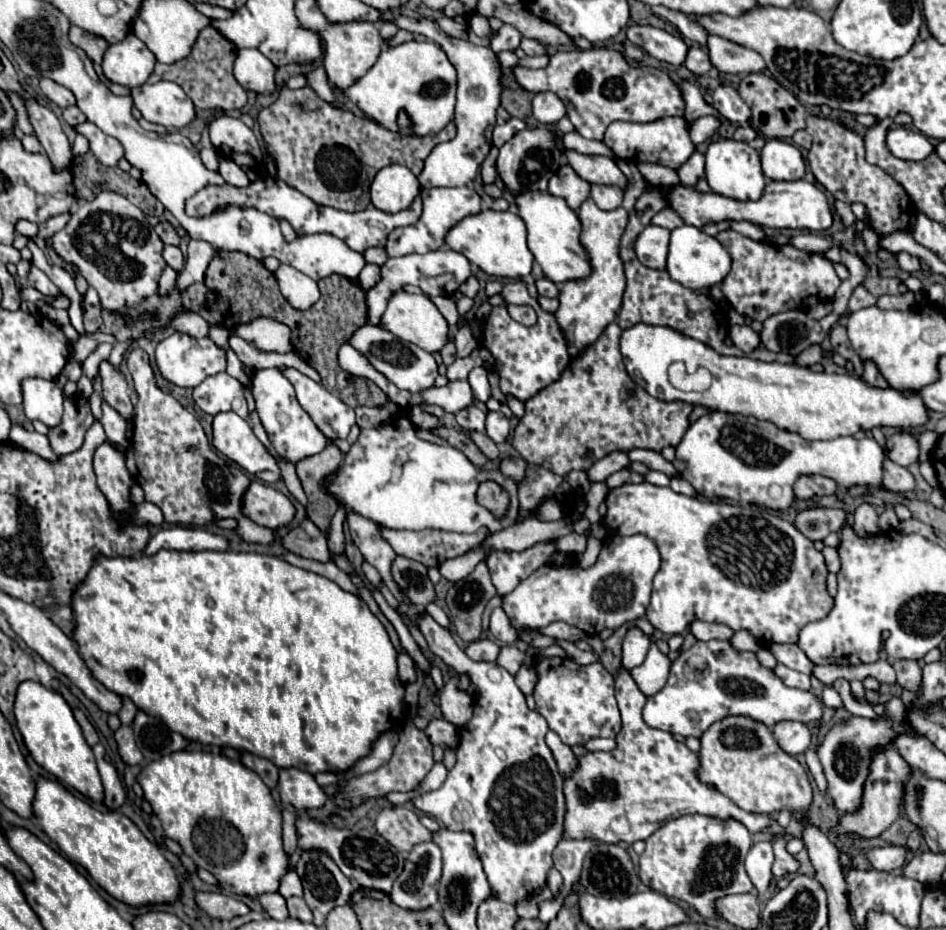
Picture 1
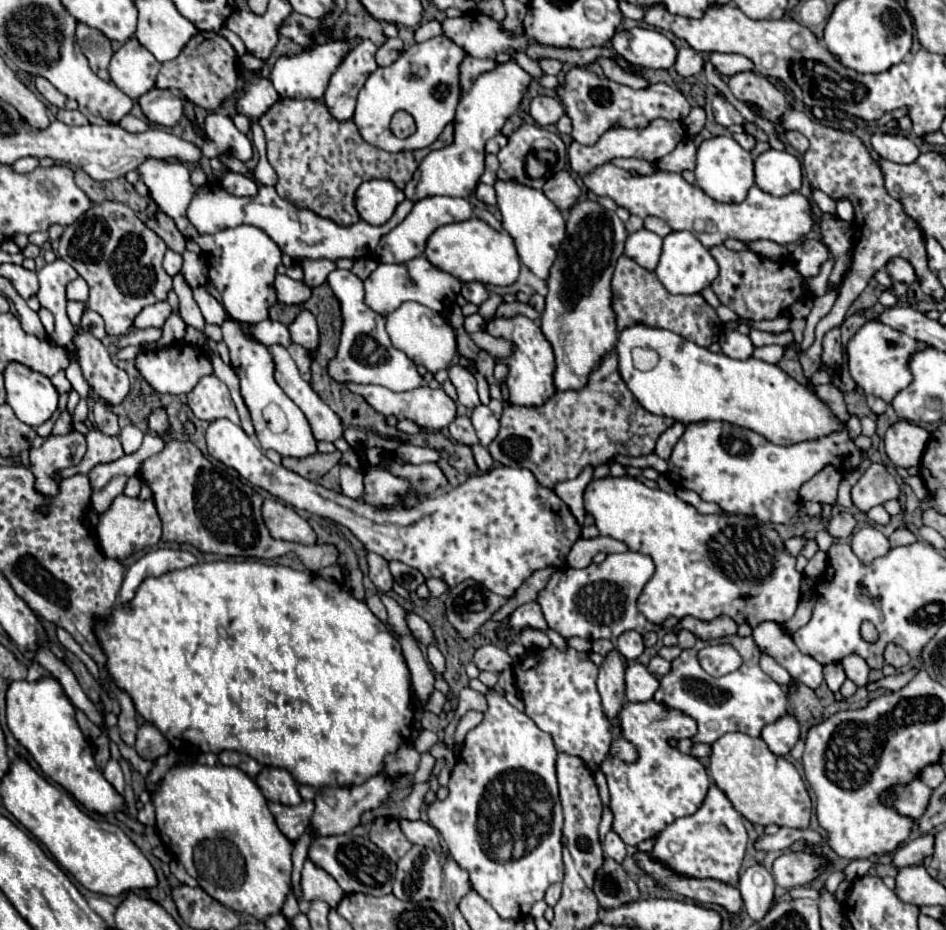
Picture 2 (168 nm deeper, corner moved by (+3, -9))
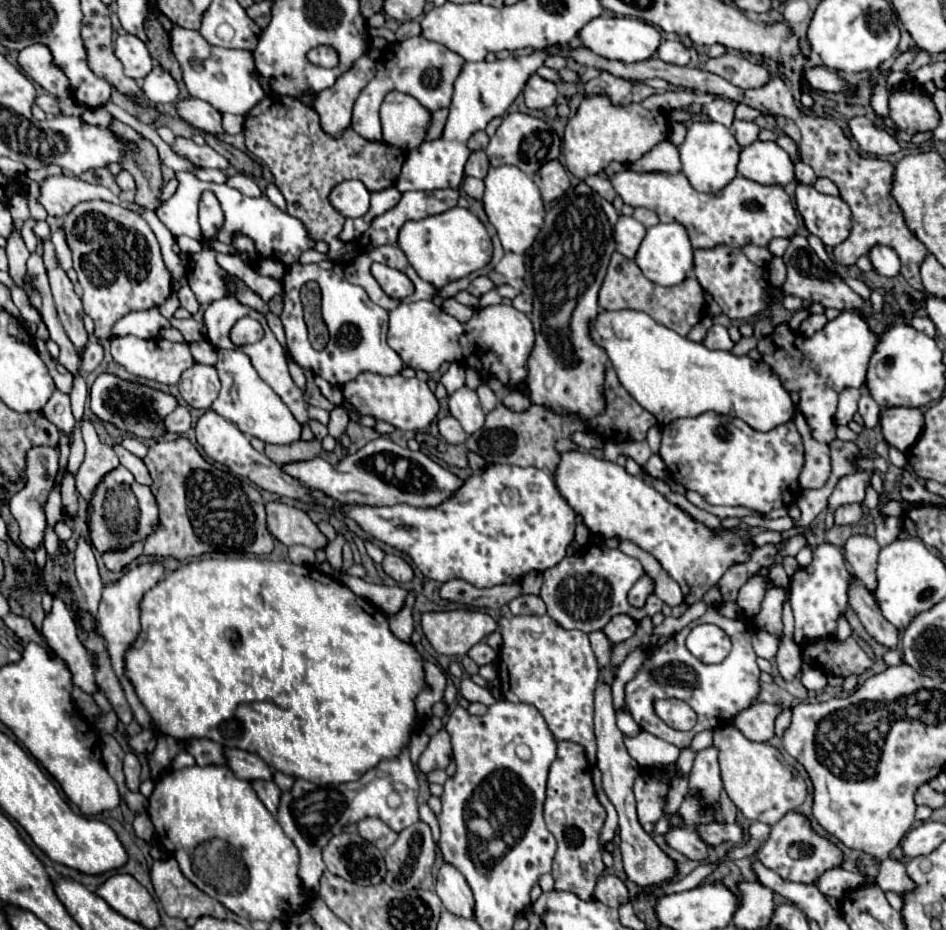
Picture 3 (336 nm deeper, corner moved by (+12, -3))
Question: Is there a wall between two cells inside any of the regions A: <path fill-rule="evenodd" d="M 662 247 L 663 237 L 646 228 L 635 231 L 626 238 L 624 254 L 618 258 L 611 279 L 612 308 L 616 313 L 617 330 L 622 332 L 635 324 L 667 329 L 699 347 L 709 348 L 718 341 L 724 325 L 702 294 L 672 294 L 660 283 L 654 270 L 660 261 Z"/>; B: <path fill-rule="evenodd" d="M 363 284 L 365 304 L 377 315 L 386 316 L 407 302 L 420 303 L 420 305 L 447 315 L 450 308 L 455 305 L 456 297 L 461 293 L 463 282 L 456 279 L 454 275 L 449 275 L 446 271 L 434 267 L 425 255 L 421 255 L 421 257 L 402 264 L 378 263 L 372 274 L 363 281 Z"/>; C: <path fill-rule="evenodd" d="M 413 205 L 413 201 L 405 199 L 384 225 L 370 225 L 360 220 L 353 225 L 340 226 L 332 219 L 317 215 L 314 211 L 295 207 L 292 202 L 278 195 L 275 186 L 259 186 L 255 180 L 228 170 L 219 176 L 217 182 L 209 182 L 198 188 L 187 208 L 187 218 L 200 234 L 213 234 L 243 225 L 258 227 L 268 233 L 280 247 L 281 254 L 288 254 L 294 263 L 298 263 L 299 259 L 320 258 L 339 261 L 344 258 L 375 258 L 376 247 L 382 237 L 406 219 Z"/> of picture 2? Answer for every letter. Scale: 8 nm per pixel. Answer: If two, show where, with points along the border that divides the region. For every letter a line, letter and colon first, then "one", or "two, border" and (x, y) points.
A: two, border (624, 254), (632, 258), (643, 268), (653, 272)
B: one
C: two, border (218, 181), (229, 192), (245, 196), (255, 194), (259, 186)

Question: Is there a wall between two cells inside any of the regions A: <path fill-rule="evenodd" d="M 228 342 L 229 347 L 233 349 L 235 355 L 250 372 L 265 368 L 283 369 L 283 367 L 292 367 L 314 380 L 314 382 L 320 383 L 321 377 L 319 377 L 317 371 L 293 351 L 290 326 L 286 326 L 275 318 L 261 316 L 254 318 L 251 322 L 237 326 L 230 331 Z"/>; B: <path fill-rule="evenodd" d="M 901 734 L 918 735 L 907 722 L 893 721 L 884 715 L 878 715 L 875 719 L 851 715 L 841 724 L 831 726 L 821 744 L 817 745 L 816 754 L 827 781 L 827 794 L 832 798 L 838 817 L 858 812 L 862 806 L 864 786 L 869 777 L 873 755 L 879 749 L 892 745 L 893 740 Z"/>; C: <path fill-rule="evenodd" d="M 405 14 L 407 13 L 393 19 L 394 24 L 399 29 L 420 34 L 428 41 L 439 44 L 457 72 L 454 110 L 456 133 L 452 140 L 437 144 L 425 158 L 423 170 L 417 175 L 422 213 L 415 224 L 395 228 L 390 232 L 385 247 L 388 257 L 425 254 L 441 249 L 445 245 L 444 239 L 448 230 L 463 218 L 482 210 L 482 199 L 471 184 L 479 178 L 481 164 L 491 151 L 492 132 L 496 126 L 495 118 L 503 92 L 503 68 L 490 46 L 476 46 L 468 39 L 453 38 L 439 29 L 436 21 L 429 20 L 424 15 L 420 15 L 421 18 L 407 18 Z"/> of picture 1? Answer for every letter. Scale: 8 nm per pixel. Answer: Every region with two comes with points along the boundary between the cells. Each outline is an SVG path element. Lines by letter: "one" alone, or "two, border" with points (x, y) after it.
A: two, border (230, 335), (239, 335), (258, 349), (264, 351), (277, 351), (281, 353), (292, 351)
B: one
C: two, border (470, 186), (465, 184), (463, 186), (438, 186), (421, 189)

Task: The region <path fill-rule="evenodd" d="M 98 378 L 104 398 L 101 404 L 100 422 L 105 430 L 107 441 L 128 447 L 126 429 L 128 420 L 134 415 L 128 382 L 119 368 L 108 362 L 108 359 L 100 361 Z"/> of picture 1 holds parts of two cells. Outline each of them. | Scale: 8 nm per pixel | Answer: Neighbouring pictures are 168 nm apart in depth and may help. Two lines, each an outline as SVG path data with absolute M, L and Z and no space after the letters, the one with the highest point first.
M102 359L99 363L98 378L104 401L126 420L132 419L134 406L131 404L128 382L119 368L108 362L108 359Z
M105 401L101 404L101 411L100 422L103 425L103 430L105 430L107 441L128 447L129 441L126 438L128 420Z

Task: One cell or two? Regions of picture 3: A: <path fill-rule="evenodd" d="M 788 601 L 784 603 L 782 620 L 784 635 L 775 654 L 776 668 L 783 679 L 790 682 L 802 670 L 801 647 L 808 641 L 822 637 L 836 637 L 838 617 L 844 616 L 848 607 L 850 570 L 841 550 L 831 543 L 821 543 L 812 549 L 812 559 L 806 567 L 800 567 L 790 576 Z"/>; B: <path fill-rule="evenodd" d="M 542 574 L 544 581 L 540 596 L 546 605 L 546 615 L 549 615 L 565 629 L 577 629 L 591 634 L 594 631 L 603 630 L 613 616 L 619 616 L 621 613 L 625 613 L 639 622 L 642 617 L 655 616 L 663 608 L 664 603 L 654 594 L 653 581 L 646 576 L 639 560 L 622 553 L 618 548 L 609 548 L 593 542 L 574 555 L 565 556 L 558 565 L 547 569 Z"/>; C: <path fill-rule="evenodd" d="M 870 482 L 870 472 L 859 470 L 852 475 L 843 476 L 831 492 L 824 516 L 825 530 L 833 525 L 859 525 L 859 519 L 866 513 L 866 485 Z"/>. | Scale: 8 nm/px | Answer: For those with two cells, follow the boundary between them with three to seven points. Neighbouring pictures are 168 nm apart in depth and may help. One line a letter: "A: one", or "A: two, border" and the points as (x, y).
A: two, border (788, 599), (793, 615), (793, 639), (799, 646)
B: two, border (645, 576), (643, 575), (628, 590), (627, 600), (633, 606), (641, 607), (653, 594)
C: two, border (862, 504), (859, 502), (842, 504), (834, 512), (834, 523)

